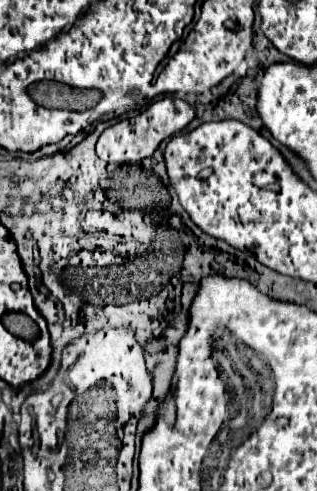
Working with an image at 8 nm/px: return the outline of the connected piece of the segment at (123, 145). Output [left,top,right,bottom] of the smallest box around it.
[96,98,194,164]

